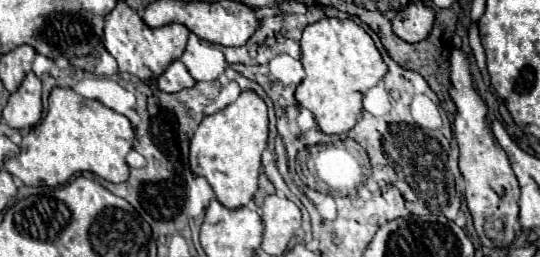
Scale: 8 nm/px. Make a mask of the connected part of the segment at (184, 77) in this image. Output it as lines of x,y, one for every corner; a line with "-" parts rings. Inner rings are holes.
180,60
172,62
172,64
166,68
166,72
164,72
162,76
158,76
158,88
160,88
162,92
168,92
168,94
180,92
180,90
184,90
184,88
192,88
192,86
196,86
196,82
192,80
192,76
188,74
186,66
184,66

